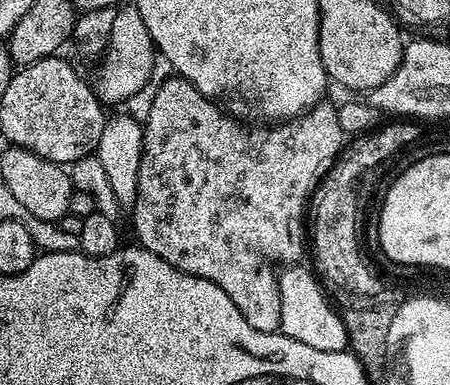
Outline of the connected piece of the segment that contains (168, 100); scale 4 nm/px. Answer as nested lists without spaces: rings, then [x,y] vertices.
[[[170,76],[170,79],[154,94],[154,107],[150,115],[144,118],[142,132],[142,163],[139,168],[138,185],[136,193],[138,199],[134,202],[134,230],[138,233],[141,249],[150,251],[157,258],[162,258],[170,266],[182,271],[183,274],[195,274],[197,278],[208,280],[216,284],[240,308],[244,320],[252,328],[265,334],[275,333],[280,327],[280,292],[278,279],[274,266],[294,264],[299,261],[302,254],[302,217],[307,217],[308,203],[311,201],[314,190],[328,171],[334,167],[334,162],[344,149],[344,135],[340,128],[337,109],[323,100],[317,106],[306,111],[301,118],[291,120],[285,124],[275,125],[267,134],[261,134],[261,129],[247,128],[239,119],[231,116],[225,109],[222,110],[213,98],[205,98],[194,85],[184,78]]]

